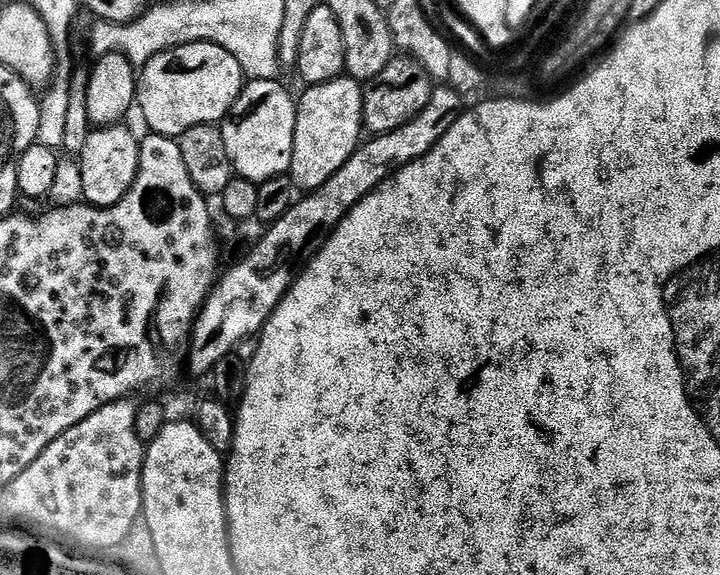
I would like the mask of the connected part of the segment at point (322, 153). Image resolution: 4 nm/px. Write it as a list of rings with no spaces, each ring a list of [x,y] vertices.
[[[345,74],[336,80],[313,84],[303,89],[296,105],[294,154],[290,175],[292,183],[301,193],[307,194],[321,188],[345,162],[353,156],[362,143],[364,119],[364,90],[359,80]]]

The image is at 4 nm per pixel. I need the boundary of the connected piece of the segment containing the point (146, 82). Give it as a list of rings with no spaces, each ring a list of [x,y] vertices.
[[[183,44],[166,50],[144,65],[138,76],[138,112],[144,115],[151,131],[157,136],[179,138],[186,130],[203,124],[219,125],[231,112],[234,102],[240,97],[246,77],[238,58],[217,44]]]

